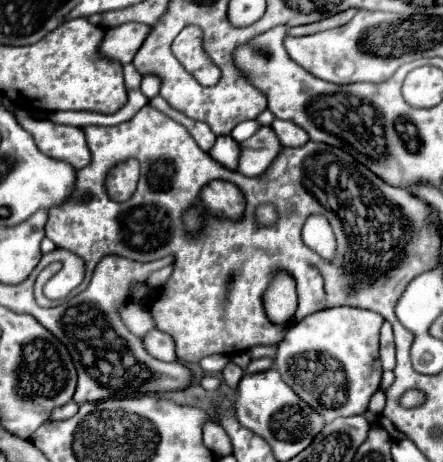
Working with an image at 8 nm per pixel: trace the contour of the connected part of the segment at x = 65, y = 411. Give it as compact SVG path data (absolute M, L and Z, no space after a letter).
M68 402L68 404L60 406L60 408L56 408L50 418L52 418L52 420L66 420L66 418L74 416L76 412L78 412L78 404L76 404L76 402Z

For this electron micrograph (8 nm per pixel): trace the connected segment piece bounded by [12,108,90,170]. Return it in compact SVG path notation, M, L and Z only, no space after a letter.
M12 108L12 114L16 116L18 124L34 136L36 146L46 156L52 156L54 160L64 160L76 170L84 168L90 162L90 150L80 128L60 126L50 120L36 120L20 108Z

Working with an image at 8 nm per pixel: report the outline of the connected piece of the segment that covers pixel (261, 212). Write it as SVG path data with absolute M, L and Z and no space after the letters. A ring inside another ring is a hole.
M262 204L256 210L256 218L260 220L260 224L272 224L276 220L276 210L272 204Z

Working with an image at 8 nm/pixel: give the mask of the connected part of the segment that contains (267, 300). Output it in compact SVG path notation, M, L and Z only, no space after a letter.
M276 270L266 292L264 292L264 308L270 321L274 324L288 324L298 308L296 282L284 270Z

